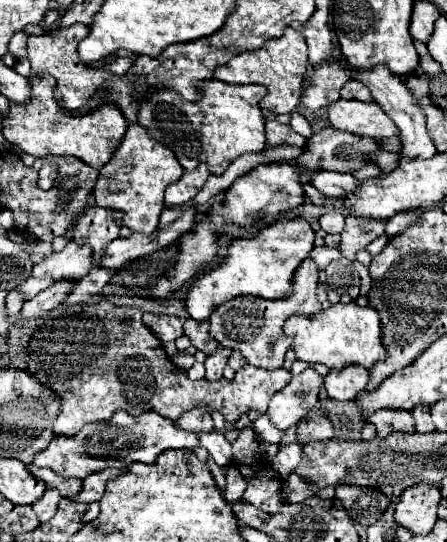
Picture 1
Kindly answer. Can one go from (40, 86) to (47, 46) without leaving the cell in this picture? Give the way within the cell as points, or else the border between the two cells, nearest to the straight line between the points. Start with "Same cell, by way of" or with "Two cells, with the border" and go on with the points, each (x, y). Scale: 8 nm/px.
Two cells, with the border (30, 76), (38, 76), (45, 73), (51, 74), (56, 81), (56, 87), (54, 90), (55, 99), (64, 110)

